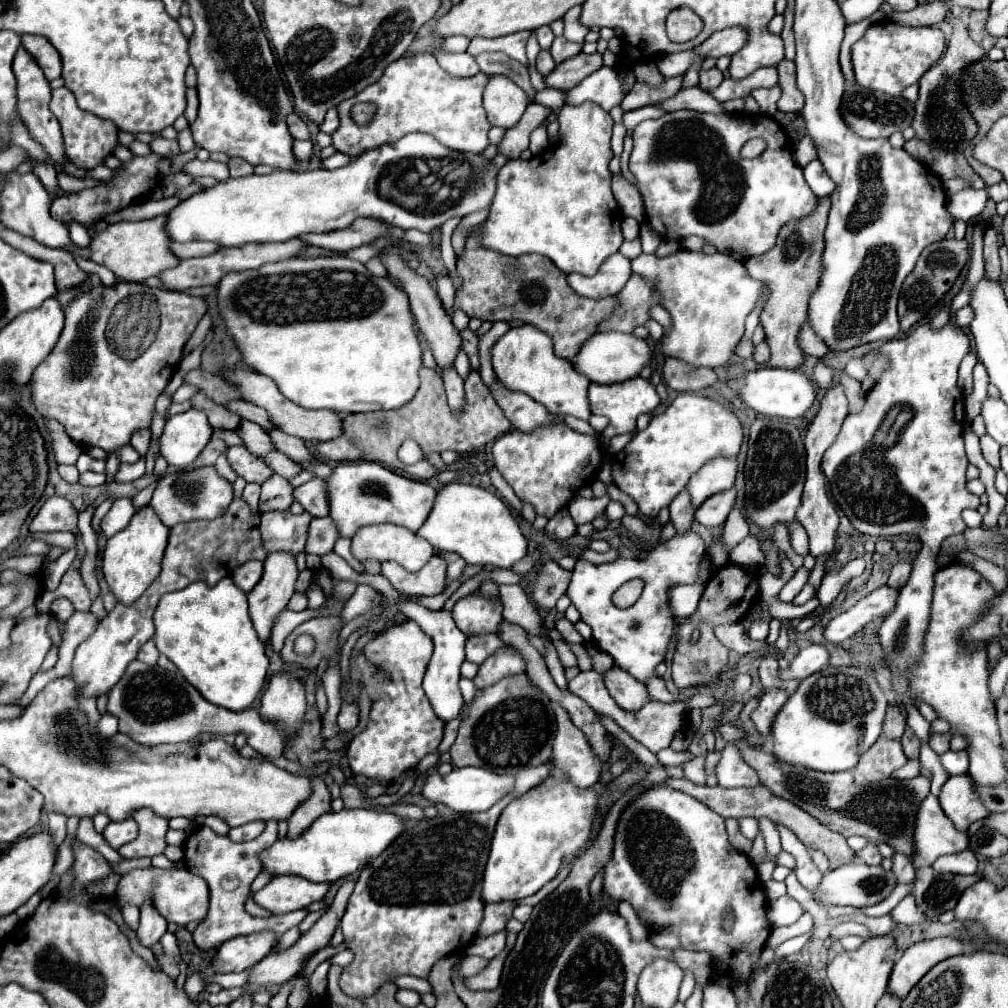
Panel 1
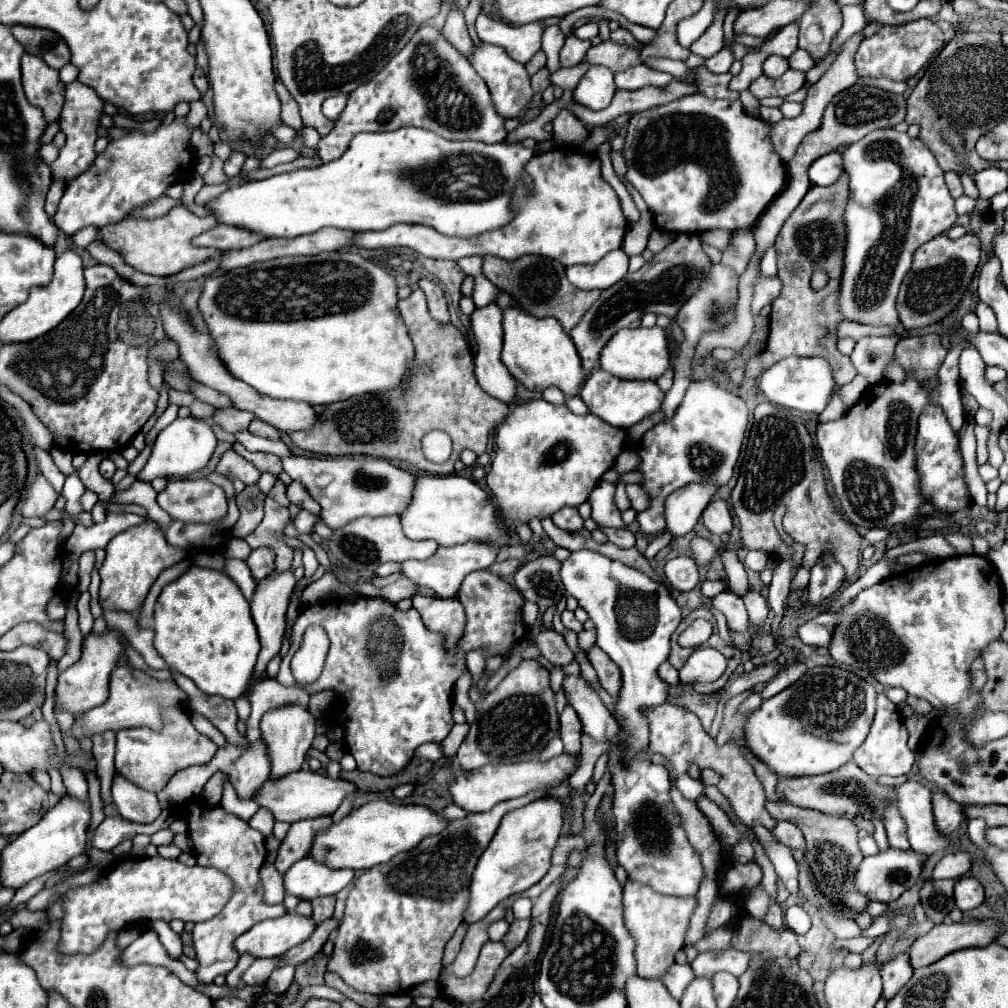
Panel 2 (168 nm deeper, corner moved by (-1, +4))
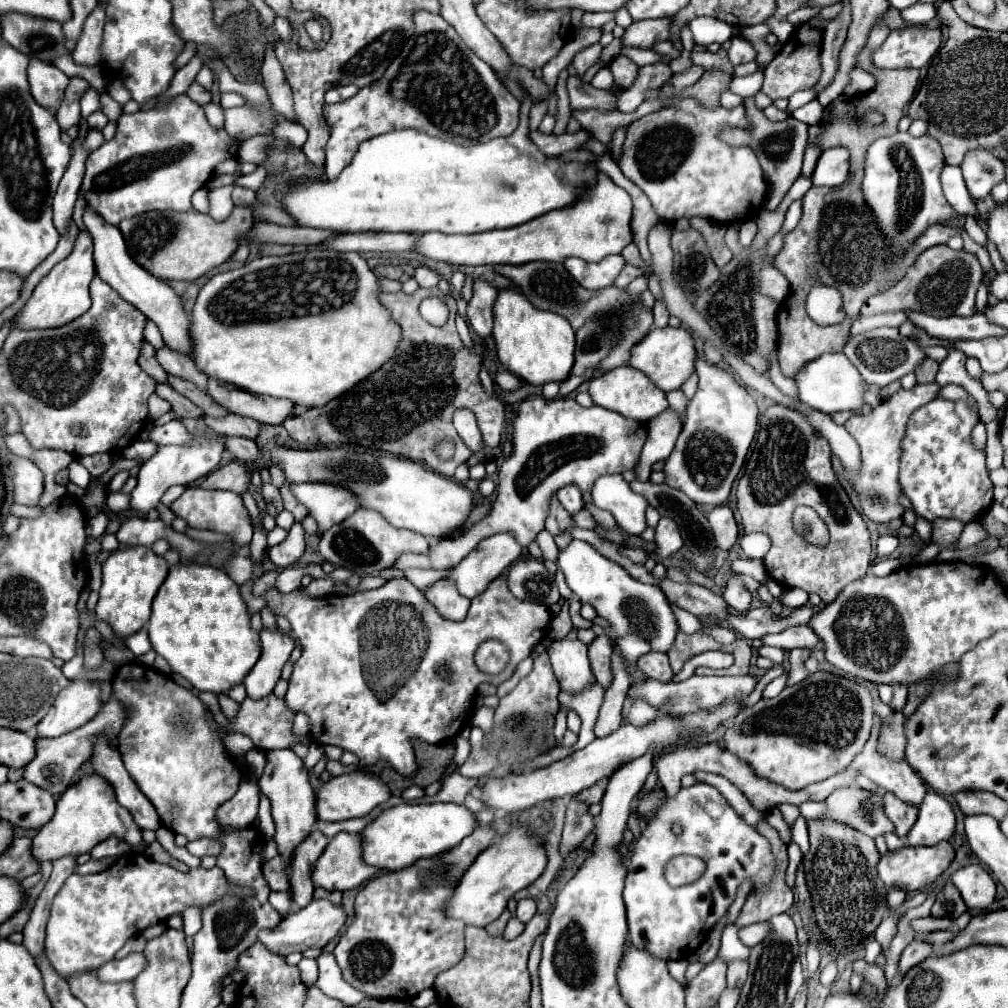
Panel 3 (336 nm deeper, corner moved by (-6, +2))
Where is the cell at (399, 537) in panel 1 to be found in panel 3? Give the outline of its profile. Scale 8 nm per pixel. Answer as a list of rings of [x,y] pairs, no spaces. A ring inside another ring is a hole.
[[[360,509],[342,523],[330,527],[320,537],[320,553],[326,561],[330,561],[336,567],[350,569],[352,573],[366,577],[366,575],[378,575],[380,571],[394,567],[398,557],[402,553],[428,553],[430,543],[424,535],[418,535],[414,531],[396,529],[392,527],[378,511],[374,509]]]

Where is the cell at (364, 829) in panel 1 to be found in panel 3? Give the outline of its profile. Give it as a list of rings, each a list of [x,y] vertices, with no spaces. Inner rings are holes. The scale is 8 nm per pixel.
[[[402,803],[384,809],[372,823],[364,827],[362,837],[362,861],[382,871],[402,869],[422,857],[434,857],[454,845],[458,845],[476,827],[474,813],[454,803]]]

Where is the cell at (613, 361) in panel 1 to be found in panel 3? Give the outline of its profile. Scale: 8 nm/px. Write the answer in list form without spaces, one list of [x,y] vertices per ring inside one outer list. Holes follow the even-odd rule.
[[[664,327],[664,329],[650,329],[646,337],[630,349],[628,367],[636,367],[638,371],[642,371],[658,389],[672,391],[680,389],[682,383],[690,377],[690,373],[694,371],[694,359],[696,359],[696,349],[692,335],[682,327],[678,329]]]

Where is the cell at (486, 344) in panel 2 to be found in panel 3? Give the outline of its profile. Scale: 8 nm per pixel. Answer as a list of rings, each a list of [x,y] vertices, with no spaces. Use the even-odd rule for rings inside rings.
[[[486,281],[474,283],[474,297],[468,303],[468,321],[470,321],[472,331],[482,341],[492,337],[496,297],[498,297],[498,291],[494,287],[490,287]]]

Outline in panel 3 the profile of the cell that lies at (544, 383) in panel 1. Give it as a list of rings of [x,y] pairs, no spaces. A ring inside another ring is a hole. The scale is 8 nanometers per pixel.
[[[500,291],[494,315],[494,341],[498,361],[506,371],[530,385],[546,385],[550,381],[562,383],[574,367],[574,329],[562,315],[536,309],[522,293]]]

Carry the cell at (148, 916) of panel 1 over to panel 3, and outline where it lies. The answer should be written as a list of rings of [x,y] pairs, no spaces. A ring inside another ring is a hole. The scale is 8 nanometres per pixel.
[[[130,953],[124,959],[112,959],[110,963],[104,963],[98,971],[98,977],[102,981],[110,981],[110,983],[132,981],[144,971],[146,963],[148,961],[146,961],[144,953]]]

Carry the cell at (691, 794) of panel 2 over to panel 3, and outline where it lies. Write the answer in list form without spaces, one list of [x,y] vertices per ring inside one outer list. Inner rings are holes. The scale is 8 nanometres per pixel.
[[[708,783],[680,789],[674,799],[668,797],[666,805],[662,805],[656,819],[642,829],[634,845],[624,887],[630,943],[662,961],[688,959],[730,907],[740,881],[748,877],[752,889],[766,887],[772,869],[774,857],[770,855],[766,839],[736,815],[718,789]],[[674,823],[682,827],[680,835],[672,833]],[[676,855],[696,855],[704,859],[706,873],[692,885],[670,887],[664,879],[664,865]]]

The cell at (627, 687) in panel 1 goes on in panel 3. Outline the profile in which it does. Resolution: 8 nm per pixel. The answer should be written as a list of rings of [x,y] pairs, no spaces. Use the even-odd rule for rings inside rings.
[[[608,635],[596,637],[590,647],[588,647],[588,659],[592,665],[592,673],[596,681],[608,689],[612,683],[612,667],[610,667],[610,657],[612,657],[612,643]]]

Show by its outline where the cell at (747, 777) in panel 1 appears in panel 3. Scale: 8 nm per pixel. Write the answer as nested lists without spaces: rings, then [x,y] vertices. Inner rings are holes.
[[[786,673],[780,675],[778,679],[774,679],[772,683],[766,685],[766,689],[764,689],[764,697],[776,697],[784,687],[786,687]]]

